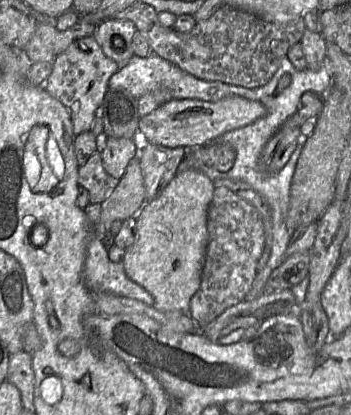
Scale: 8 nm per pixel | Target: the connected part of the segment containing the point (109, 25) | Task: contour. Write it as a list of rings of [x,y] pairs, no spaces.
[[[108,18],[97,25],[92,37],[104,54],[122,67],[134,55],[132,39],[136,31],[134,23],[130,20]]]

